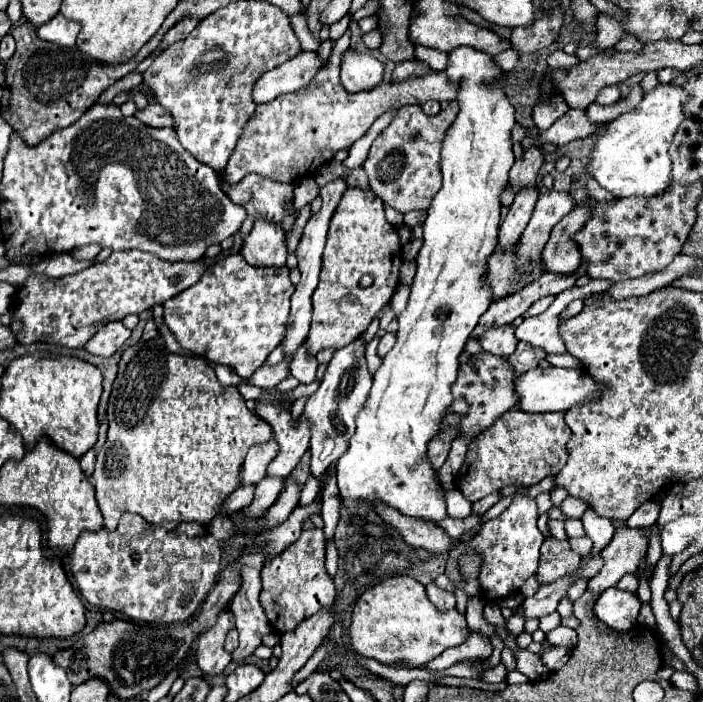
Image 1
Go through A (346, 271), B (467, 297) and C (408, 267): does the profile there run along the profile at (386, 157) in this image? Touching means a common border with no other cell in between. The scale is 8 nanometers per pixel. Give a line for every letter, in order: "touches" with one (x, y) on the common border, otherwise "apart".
A: touches (377, 195)
B: touches (440, 154)
C: apart

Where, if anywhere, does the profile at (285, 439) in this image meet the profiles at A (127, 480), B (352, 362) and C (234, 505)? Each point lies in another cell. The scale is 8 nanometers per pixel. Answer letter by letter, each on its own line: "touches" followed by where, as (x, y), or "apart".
A: touches (264, 421)
B: touches (310, 429)
C: apart

